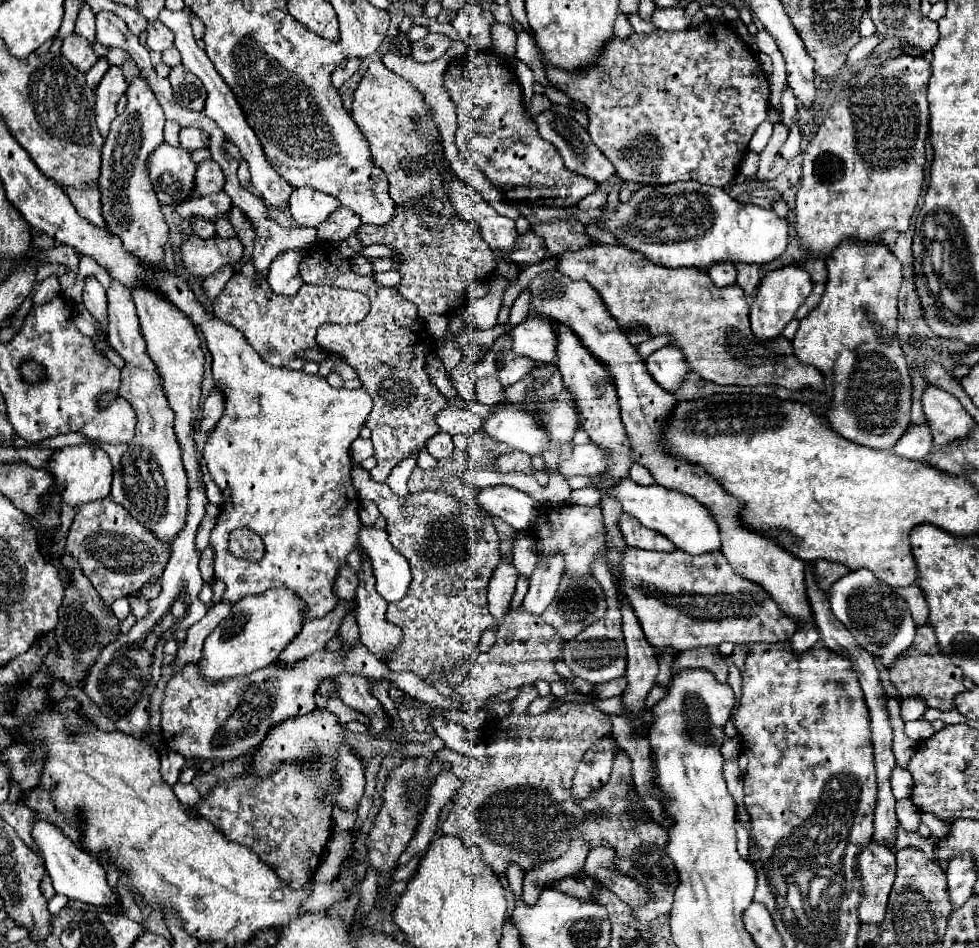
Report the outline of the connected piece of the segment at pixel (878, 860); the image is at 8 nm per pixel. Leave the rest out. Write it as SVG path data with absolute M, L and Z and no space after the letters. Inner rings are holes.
M871 842L859 854L859 872L865 890L865 898L859 904L859 918L865 924L883 922L887 898L895 880L895 852Z

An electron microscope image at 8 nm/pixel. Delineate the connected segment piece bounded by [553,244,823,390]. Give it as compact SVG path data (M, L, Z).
M591 244L581 250L565 250L561 254L553 254L557 258L555 270L571 280L587 280L601 296L603 304L615 318L617 326L625 330L627 340L631 346L639 346L647 338L653 336L669 336L671 346L679 348L685 356L687 368L699 374L705 380L717 384L741 384L741 386L755 386L755 384L779 384L789 390L797 390L809 386L813 390L823 390L823 376L815 366L801 364L791 348L791 342L783 336L773 338L769 342L759 342L749 328L749 304L745 292L737 286L717 288L707 272L697 268L667 268L653 262L647 262L643 256L623 248L623 246L609 246L609 244Z

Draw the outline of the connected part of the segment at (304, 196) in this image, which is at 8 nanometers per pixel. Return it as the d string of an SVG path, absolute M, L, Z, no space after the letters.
M297 188L297 190L293 190L293 194L289 198L289 210L299 226L315 228L337 206L339 206L339 202L335 198L331 198L329 194L311 190L311 188Z

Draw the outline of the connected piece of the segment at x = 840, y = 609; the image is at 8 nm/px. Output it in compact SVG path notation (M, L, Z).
M865 568L839 578L829 590L829 602L835 618L845 624L845 628L859 640L865 650L881 656L885 668L893 666L895 658L913 642L915 622L907 610L907 604L897 596L893 588L879 582Z

